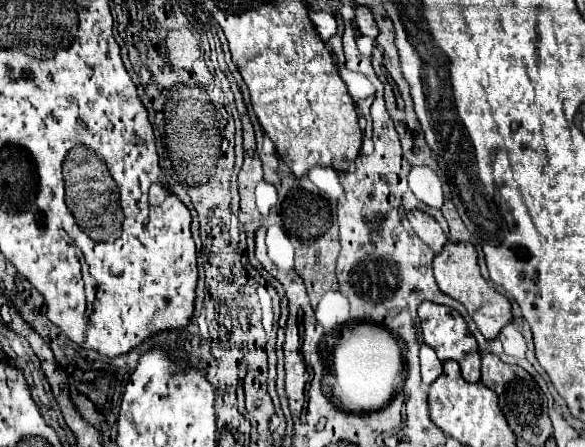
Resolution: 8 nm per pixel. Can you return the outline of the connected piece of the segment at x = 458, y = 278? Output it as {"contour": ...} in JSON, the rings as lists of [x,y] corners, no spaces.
{"contour":[[[447,242],[443,246],[443,250],[435,256],[433,268],[435,268],[435,280],[441,288],[441,292],[459,300],[467,308],[469,316],[473,318],[473,322],[477,324],[477,328],[485,336],[485,340],[495,340],[497,334],[501,332],[501,328],[505,324],[509,324],[513,318],[511,302],[483,280],[483,276],[479,272],[479,264],[477,264],[475,246],[469,242],[459,242],[459,244]]]}

